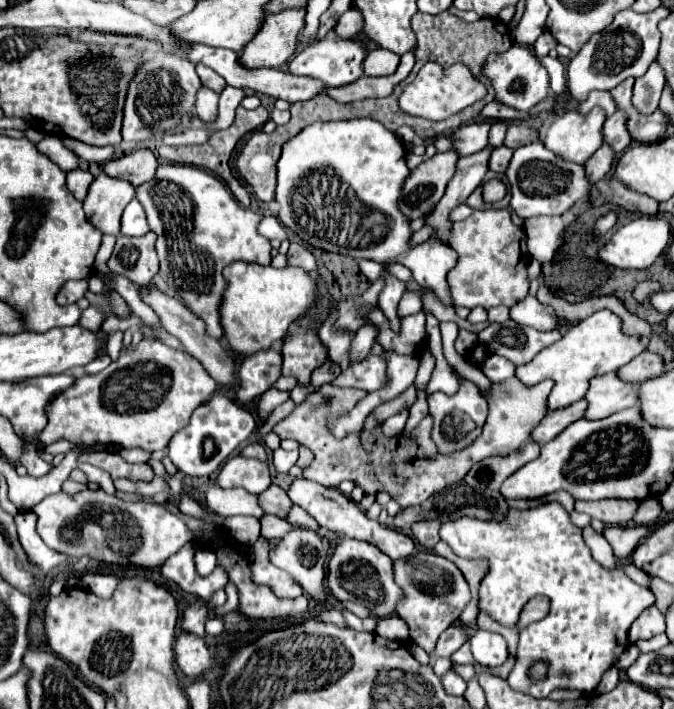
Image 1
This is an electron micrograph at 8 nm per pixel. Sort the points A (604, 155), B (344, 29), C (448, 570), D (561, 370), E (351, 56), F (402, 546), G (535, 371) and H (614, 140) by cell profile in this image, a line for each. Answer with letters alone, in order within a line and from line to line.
A
B
C
D G
E
F
H

